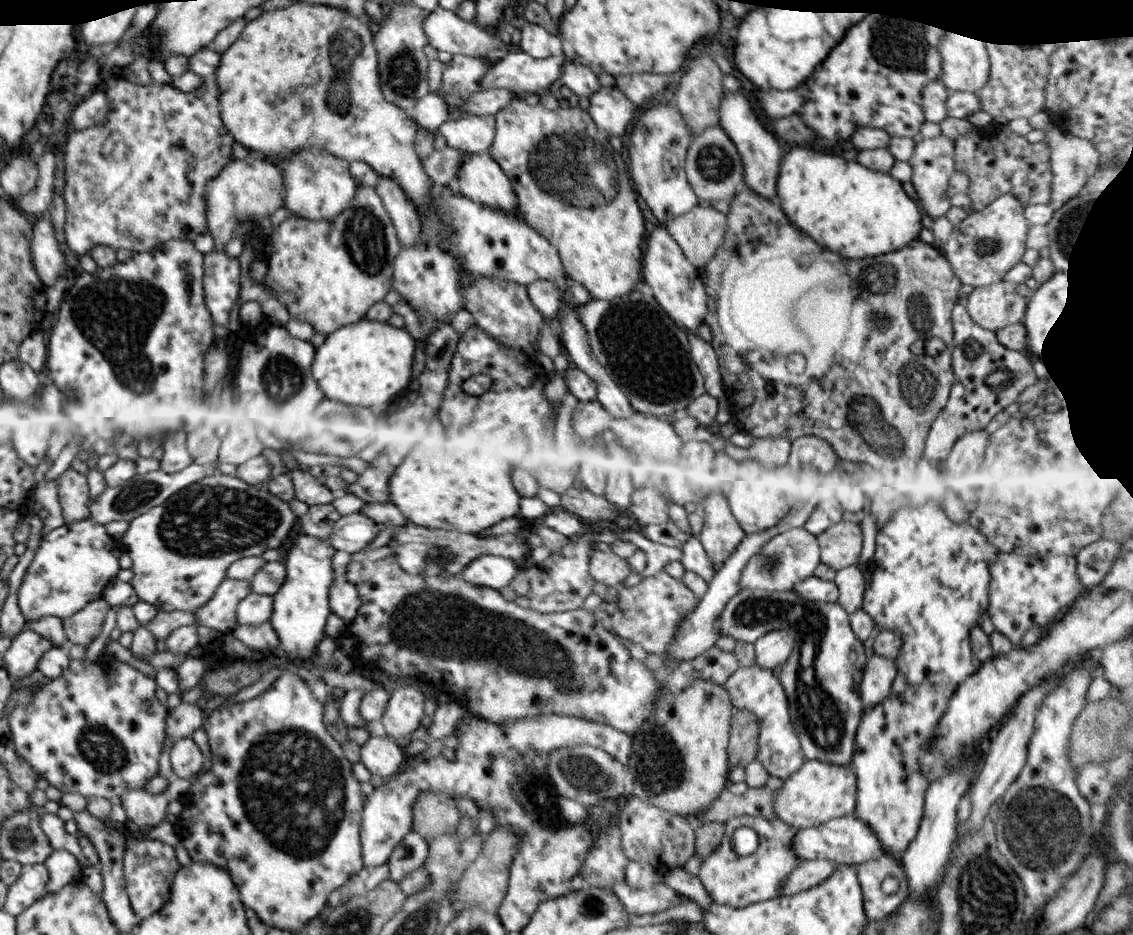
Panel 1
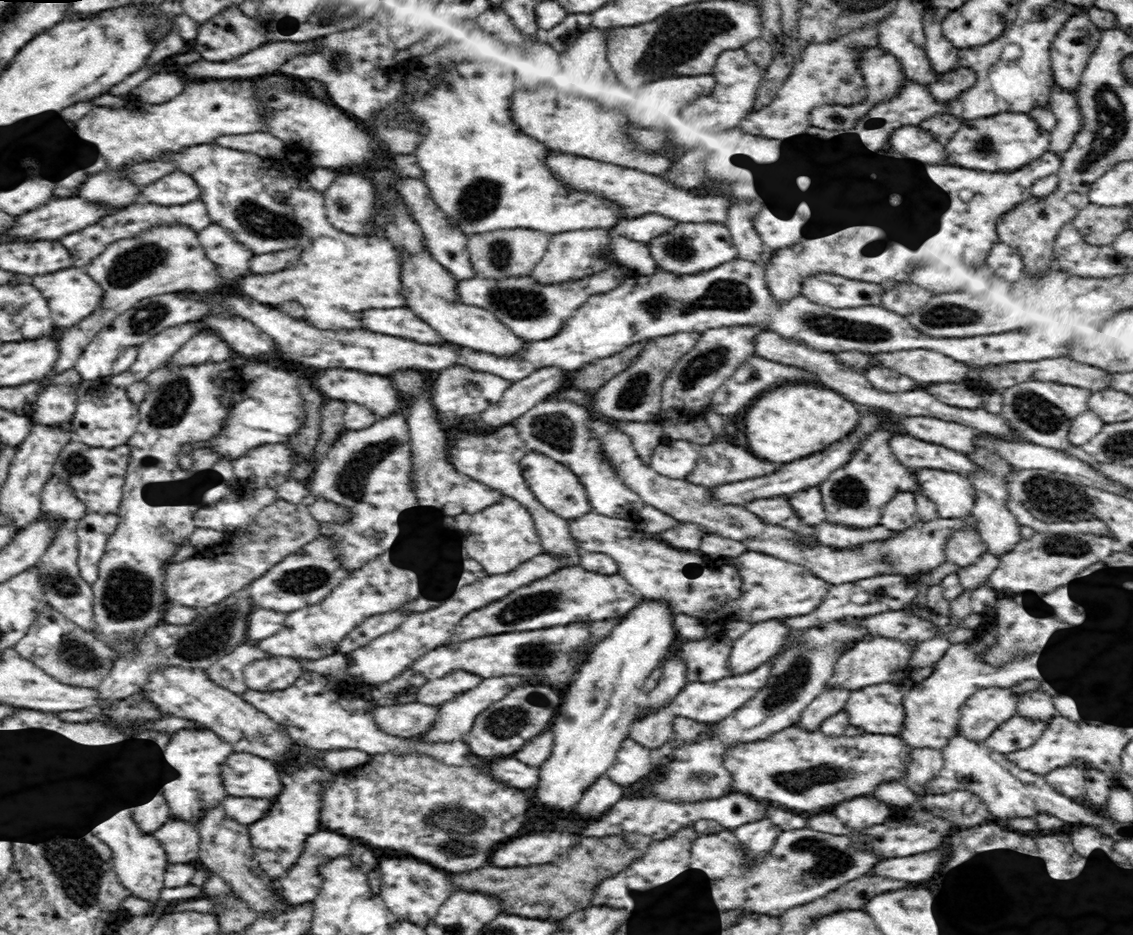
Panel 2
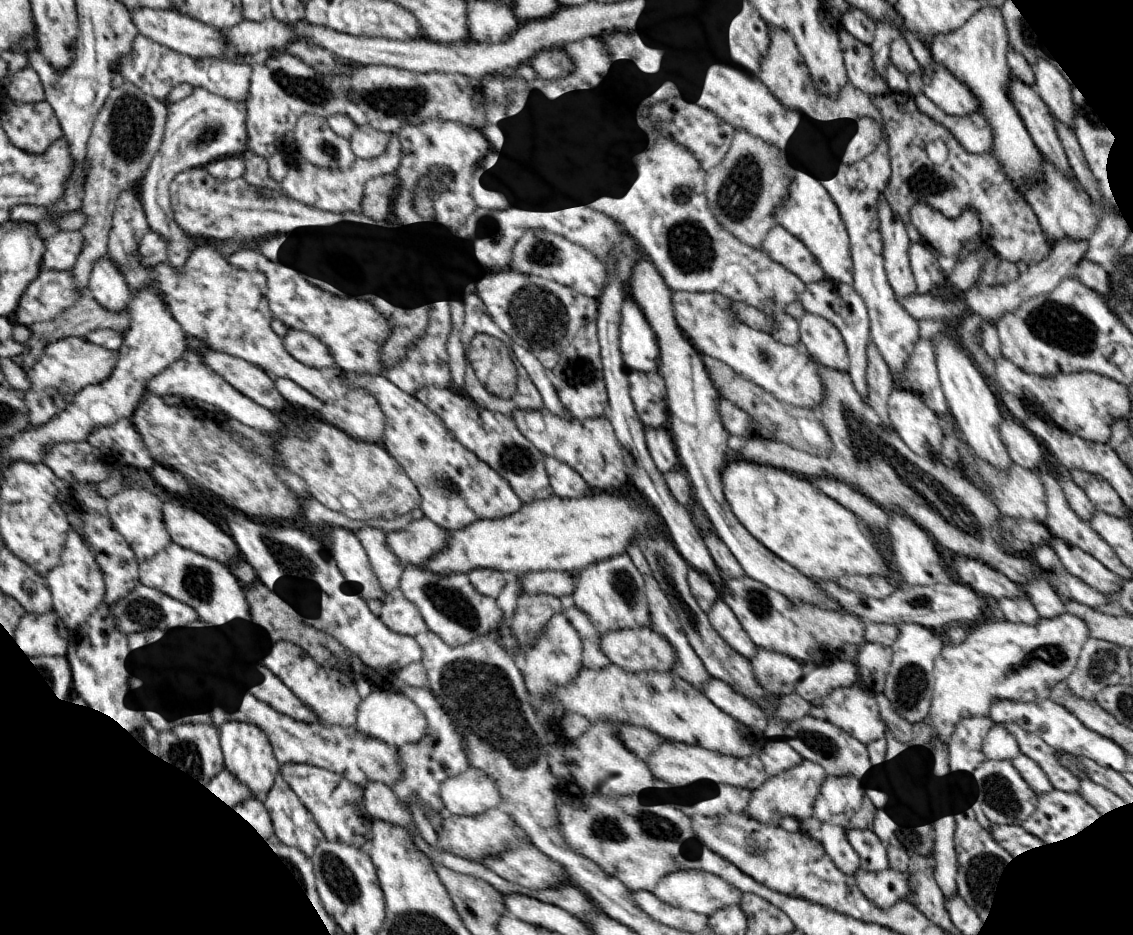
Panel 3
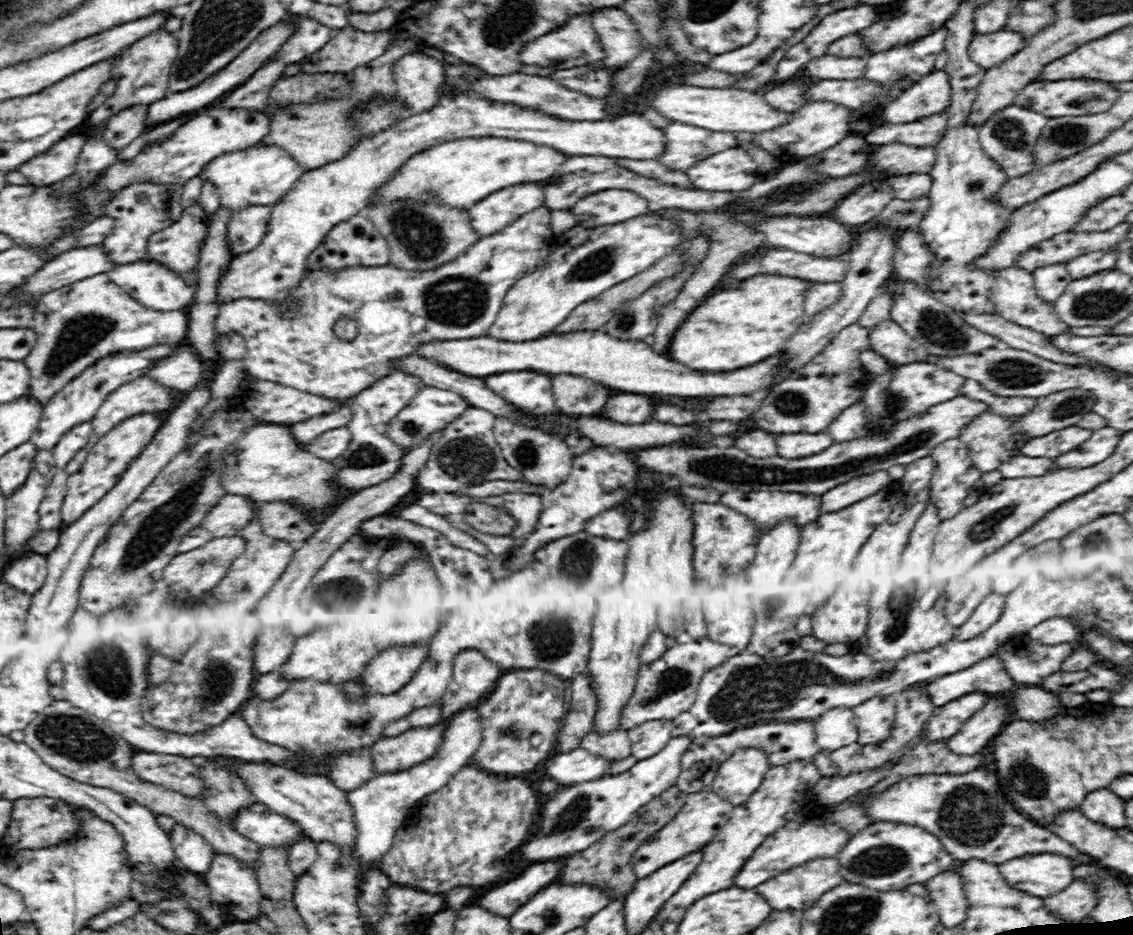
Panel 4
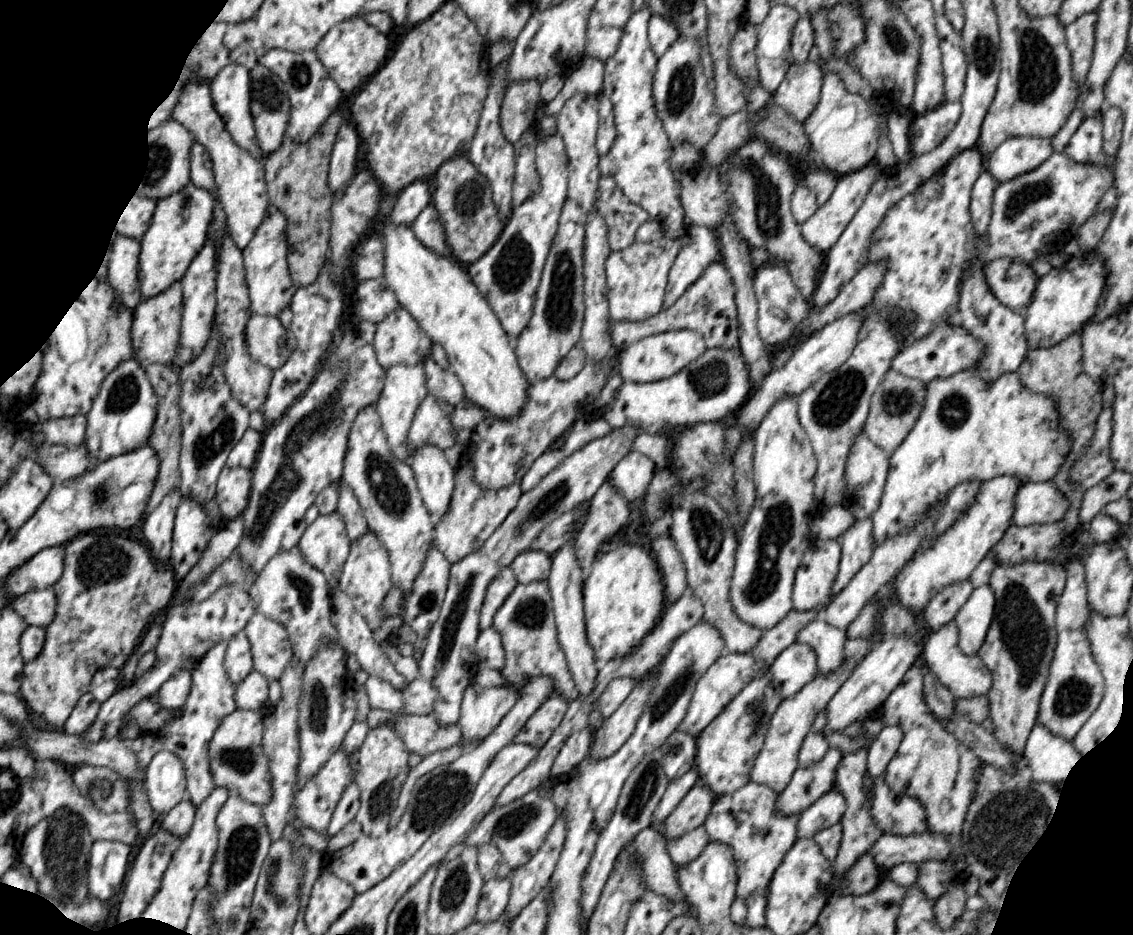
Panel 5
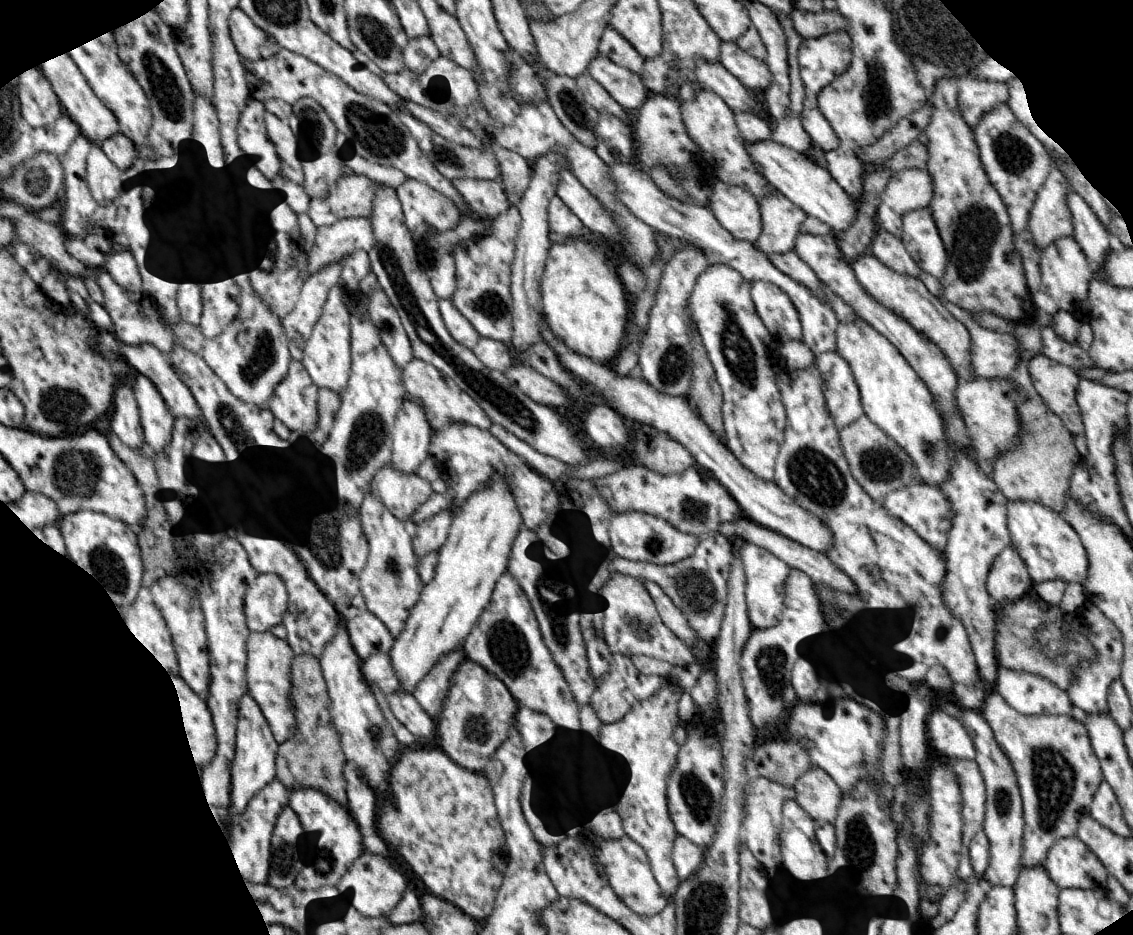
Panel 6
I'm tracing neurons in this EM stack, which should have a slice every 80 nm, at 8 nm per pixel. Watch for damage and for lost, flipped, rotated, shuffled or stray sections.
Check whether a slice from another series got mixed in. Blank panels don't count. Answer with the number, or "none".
1

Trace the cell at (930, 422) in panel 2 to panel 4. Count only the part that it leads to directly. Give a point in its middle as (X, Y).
(886, 340)

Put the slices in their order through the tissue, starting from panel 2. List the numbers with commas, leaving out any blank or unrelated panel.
2, 5, 6, 4, 3

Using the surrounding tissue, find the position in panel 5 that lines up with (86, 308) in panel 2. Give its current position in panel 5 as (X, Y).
(1021, 2)

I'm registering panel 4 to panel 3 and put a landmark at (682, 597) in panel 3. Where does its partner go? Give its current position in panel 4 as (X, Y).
(758, 472)

